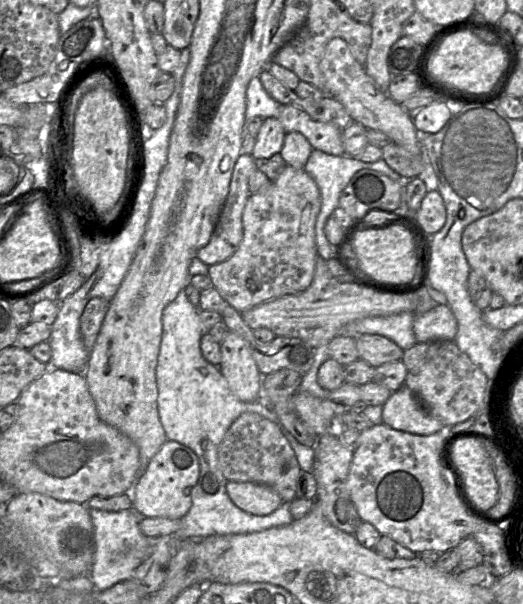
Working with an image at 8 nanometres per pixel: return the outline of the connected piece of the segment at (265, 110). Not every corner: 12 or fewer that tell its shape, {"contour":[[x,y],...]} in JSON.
{"contour":[[259,76],[246,89],[243,138],[252,117],[277,117],[281,104],[264,89]]}

